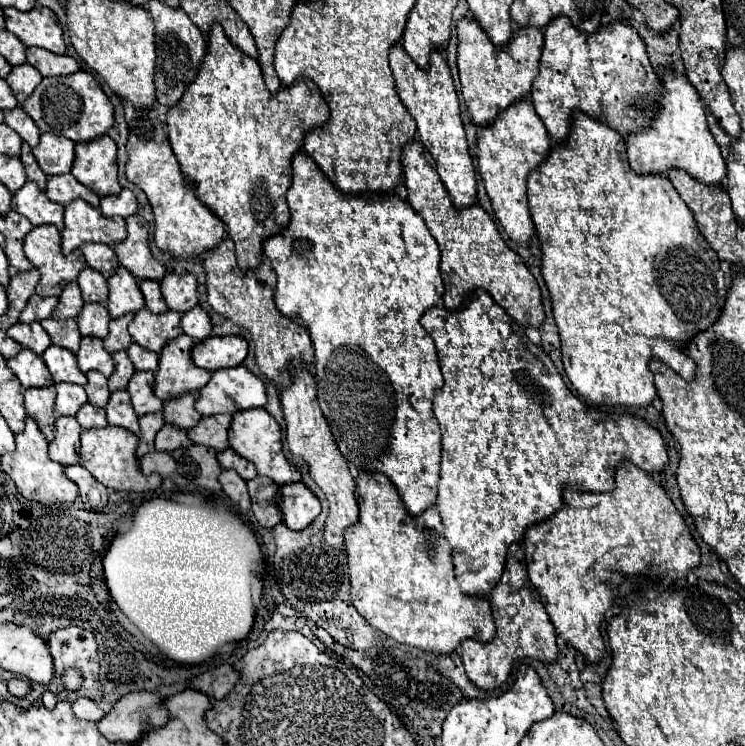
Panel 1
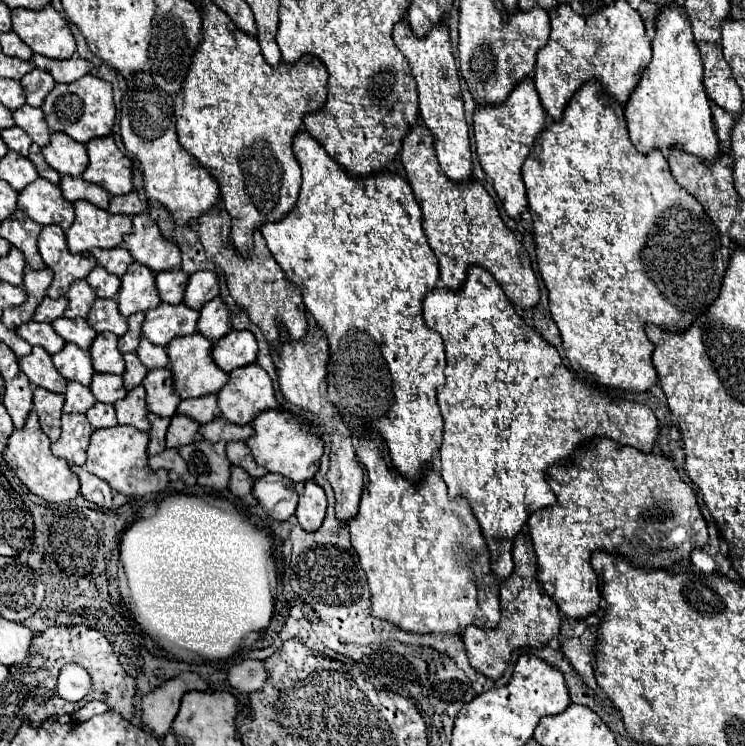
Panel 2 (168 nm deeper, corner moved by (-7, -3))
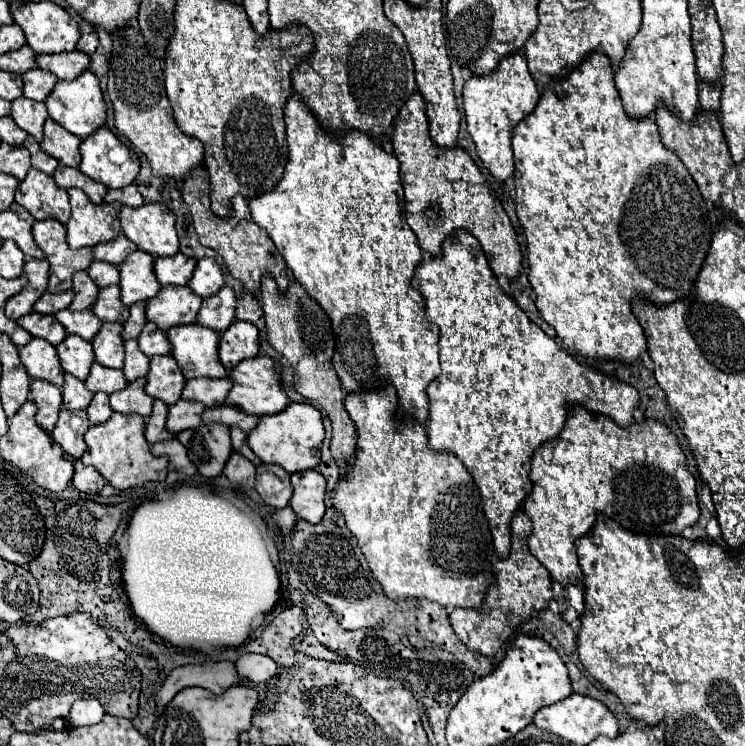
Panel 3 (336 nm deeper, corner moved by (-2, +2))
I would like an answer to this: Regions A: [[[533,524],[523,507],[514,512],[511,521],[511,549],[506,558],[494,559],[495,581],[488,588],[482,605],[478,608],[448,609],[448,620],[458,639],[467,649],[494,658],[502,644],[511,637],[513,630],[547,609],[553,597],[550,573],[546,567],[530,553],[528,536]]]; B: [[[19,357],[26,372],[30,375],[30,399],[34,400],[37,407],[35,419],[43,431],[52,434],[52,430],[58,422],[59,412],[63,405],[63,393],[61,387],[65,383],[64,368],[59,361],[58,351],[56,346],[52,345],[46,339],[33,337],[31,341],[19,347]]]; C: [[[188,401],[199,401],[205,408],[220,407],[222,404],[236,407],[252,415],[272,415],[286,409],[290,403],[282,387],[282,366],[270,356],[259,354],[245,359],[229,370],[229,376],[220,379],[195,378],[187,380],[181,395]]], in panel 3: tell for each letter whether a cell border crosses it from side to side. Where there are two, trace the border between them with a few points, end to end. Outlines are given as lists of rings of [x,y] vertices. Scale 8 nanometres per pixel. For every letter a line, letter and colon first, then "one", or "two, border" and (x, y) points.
A: one
B: two, border (32, 379), (42, 378), (60, 388)
C: two, border (230, 375), (232, 386), (224, 399), (225, 403)

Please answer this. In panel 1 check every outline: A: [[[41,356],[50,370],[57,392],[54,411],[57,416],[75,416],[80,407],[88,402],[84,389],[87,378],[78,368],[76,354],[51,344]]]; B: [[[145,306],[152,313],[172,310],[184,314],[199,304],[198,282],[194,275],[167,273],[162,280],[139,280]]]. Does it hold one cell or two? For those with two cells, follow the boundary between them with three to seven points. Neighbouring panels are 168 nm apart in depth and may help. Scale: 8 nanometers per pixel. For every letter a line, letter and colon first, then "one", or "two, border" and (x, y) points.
A: two, border (55, 384), (63, 381), (83, 386)
B: two, border (160, 281), (161, 294), (168, 310)

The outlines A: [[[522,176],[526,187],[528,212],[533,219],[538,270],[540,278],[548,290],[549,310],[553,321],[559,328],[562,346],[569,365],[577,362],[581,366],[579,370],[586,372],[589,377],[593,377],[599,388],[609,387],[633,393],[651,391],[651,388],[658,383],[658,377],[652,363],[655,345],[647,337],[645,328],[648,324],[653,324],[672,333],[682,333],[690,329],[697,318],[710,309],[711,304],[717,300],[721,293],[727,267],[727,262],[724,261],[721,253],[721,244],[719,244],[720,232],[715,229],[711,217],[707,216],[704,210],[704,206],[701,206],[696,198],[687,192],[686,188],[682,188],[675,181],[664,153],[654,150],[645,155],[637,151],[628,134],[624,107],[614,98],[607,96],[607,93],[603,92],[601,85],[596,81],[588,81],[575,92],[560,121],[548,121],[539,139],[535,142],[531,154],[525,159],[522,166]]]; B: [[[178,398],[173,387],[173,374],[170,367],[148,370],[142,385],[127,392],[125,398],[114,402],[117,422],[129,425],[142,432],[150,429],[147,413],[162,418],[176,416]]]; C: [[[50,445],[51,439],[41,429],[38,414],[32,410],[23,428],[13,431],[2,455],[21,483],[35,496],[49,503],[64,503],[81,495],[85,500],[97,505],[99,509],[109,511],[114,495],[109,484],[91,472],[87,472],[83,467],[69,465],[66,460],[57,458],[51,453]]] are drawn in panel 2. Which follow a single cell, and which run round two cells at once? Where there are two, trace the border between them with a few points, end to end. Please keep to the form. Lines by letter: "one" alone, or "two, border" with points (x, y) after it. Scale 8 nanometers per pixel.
A: one
B: two, border (142, 384), (146, 405), (150, 412)
C: two, border (70, 465), (70, 469), (78, 478), (80, 494)

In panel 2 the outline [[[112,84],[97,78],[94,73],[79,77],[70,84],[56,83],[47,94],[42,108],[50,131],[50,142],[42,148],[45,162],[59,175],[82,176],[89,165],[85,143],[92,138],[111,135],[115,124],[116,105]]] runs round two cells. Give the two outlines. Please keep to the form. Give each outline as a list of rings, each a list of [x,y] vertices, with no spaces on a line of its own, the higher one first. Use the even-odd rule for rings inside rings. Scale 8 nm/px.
[[[92,72],[70,84],[56,83],[40,108],[44,112],[50,133],[63,132],[84,145],[92,138],[112,134],[111,130],[116,120],[116,105],[113,101],[112,84],[97,78]]]
[[[63,132],[50,133],[50,142],[42,148],[45,162],[59,175],[82,176],[89,165],[86,146]]]

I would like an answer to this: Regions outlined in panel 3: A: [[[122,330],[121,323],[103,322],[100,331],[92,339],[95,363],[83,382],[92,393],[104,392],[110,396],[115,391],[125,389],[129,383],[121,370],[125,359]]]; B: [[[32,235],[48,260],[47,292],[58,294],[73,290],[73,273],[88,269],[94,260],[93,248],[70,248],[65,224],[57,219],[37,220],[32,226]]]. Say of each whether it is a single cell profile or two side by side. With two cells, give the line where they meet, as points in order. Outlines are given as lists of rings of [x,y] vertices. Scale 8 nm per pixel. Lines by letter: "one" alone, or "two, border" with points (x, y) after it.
A: two, border (95, 362), (97, 361), (105, 366), (120, 370)
B: one

